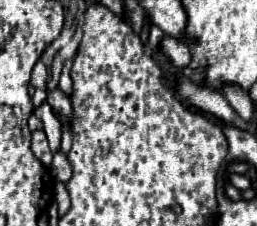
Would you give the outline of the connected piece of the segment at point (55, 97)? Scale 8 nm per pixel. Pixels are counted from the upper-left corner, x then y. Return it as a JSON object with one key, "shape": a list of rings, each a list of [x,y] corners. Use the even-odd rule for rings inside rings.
{"shape":[[[54,88],[54,90],[48,90],[48,104],[52,106],[52,110],[60,112],[62,116],[66,116],[66,120],[70,120],[70,112],[72,112],[72,104],[70,104],[70,98],[60,90],[60,88]]]}

